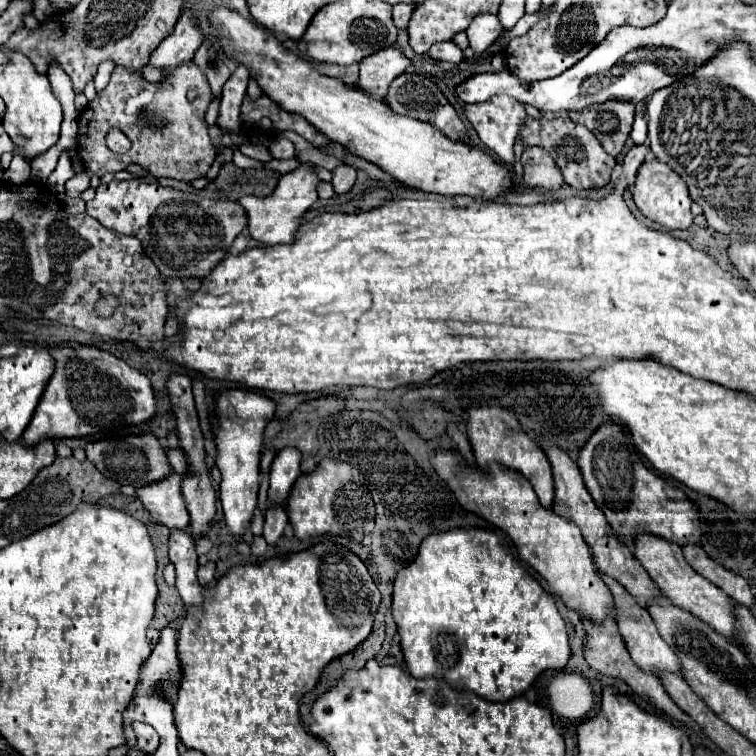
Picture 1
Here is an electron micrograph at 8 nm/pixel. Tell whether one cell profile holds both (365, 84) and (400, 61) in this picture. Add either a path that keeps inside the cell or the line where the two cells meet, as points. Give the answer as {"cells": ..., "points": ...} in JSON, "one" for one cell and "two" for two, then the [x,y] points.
{"cells":"one","points":[[381,72]]}

